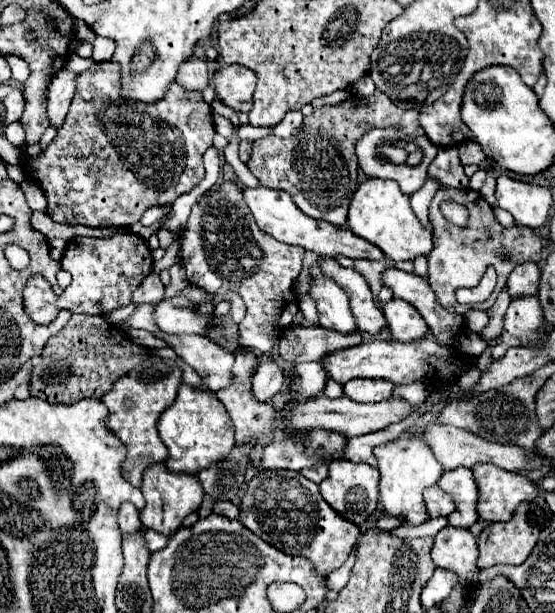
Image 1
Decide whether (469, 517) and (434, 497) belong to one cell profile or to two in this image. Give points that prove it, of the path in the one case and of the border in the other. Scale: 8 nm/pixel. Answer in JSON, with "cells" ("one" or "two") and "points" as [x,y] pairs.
{"cells":"two","points":[[437,484],[443,491],[445,491],[445,493],[448,493],[450,495],[450,498],[452,498],[452,500],[454,501],[454,511],[447,517]]}

